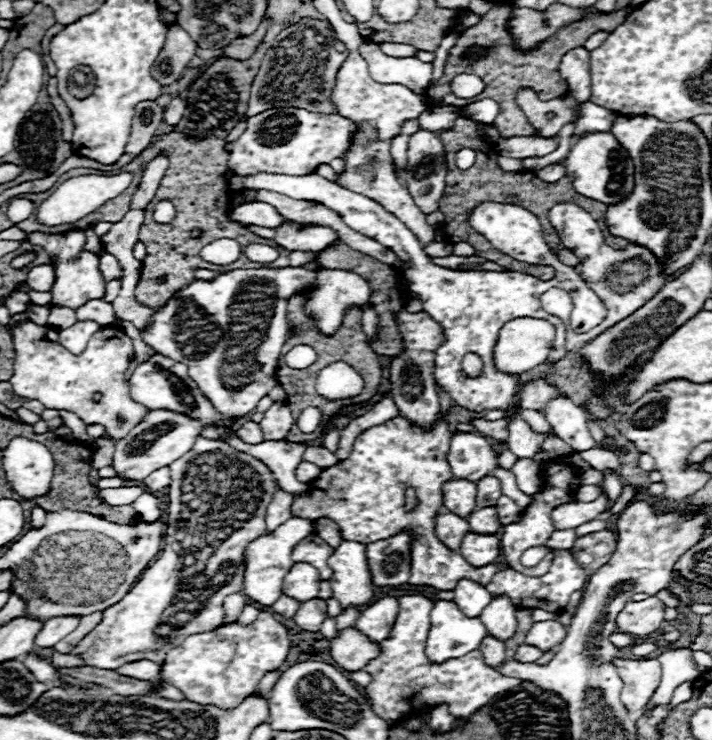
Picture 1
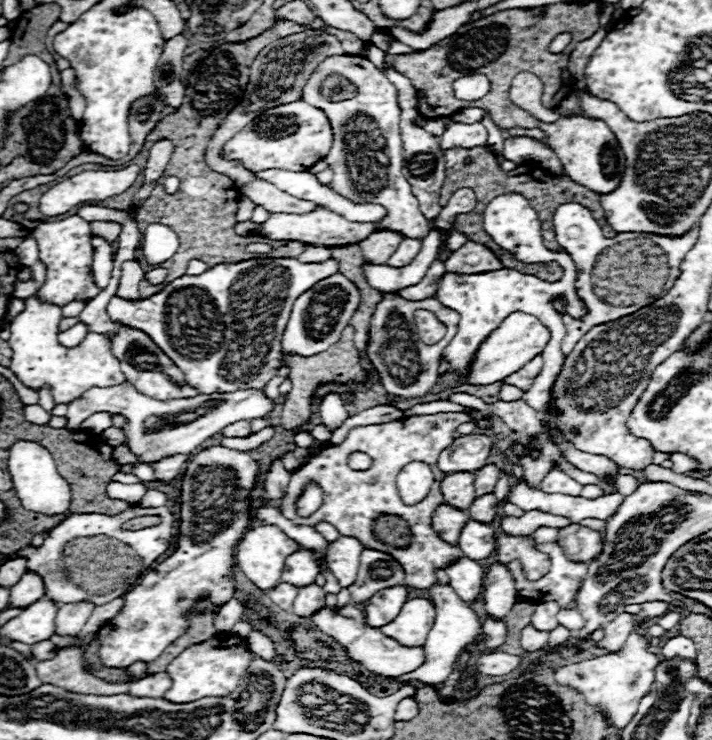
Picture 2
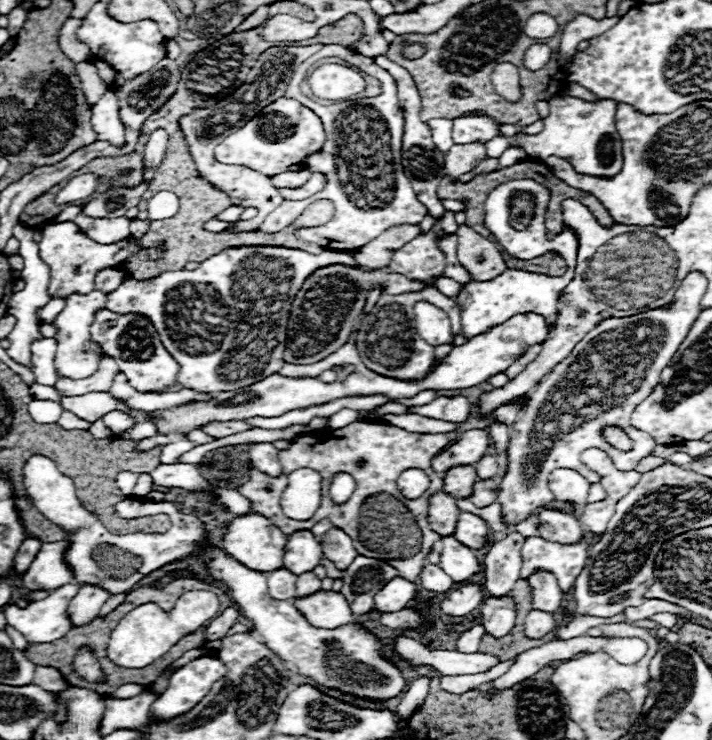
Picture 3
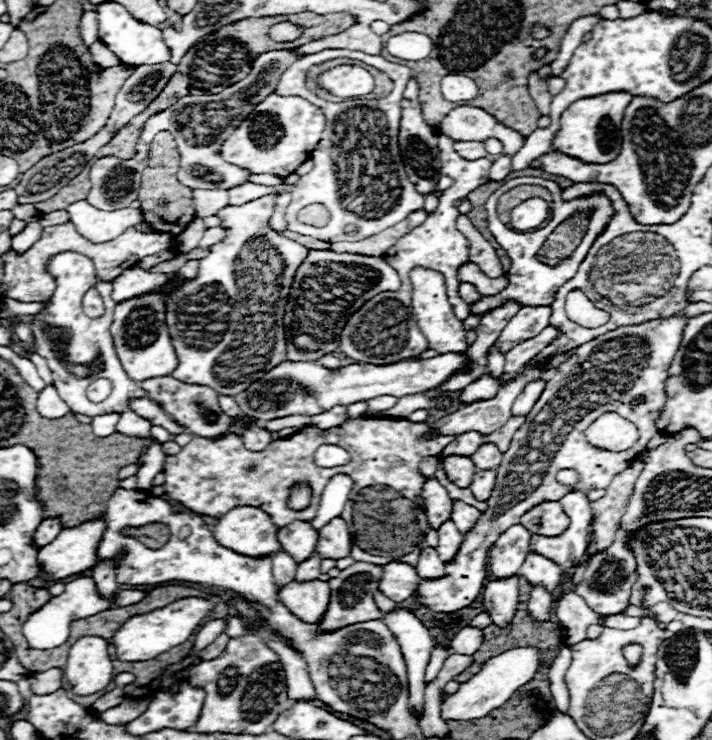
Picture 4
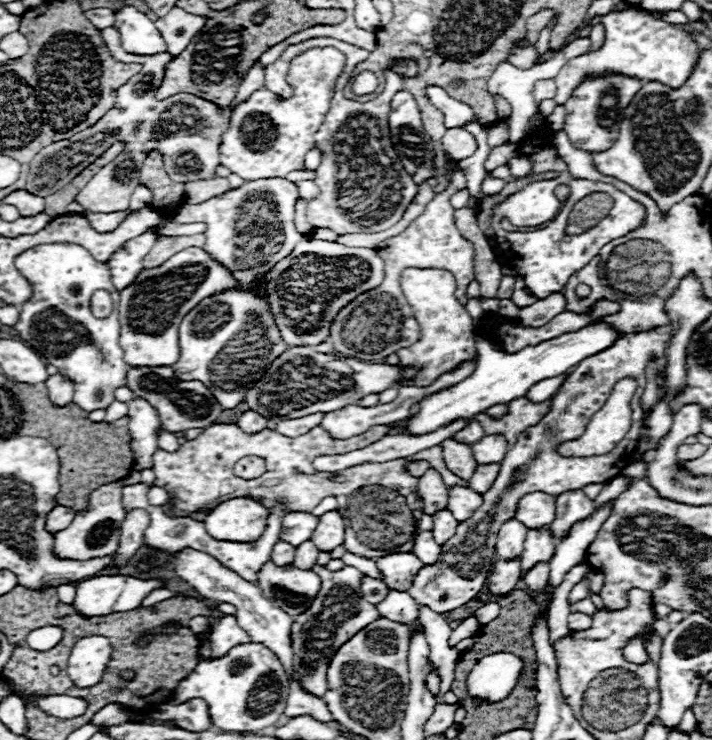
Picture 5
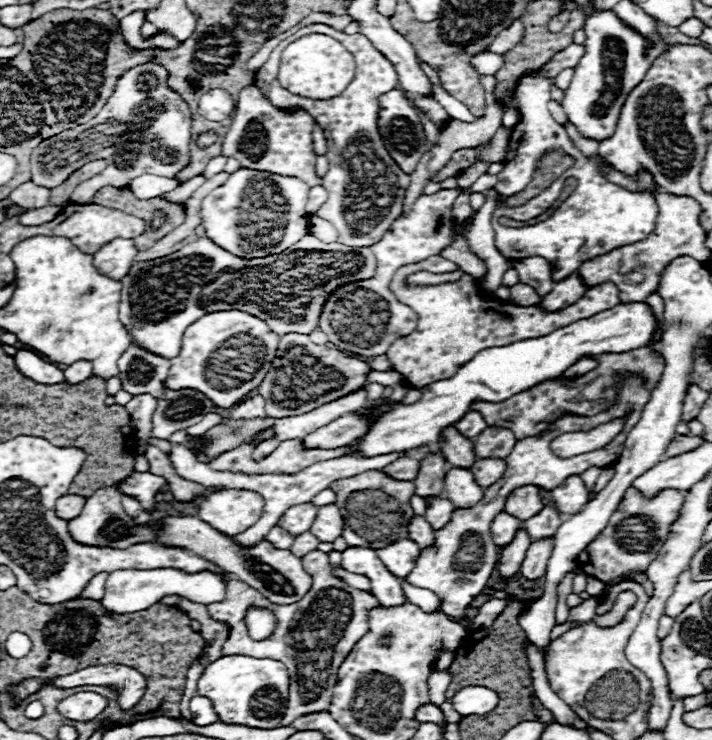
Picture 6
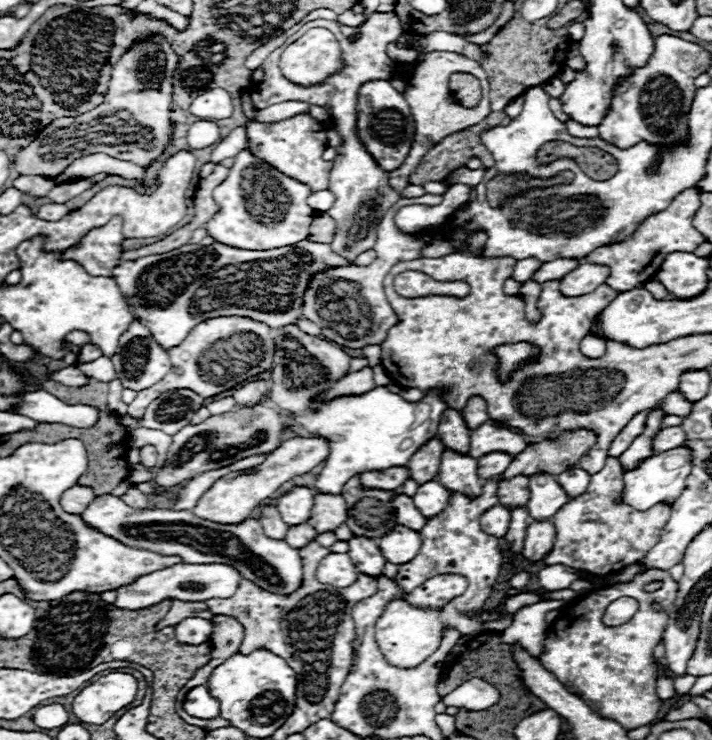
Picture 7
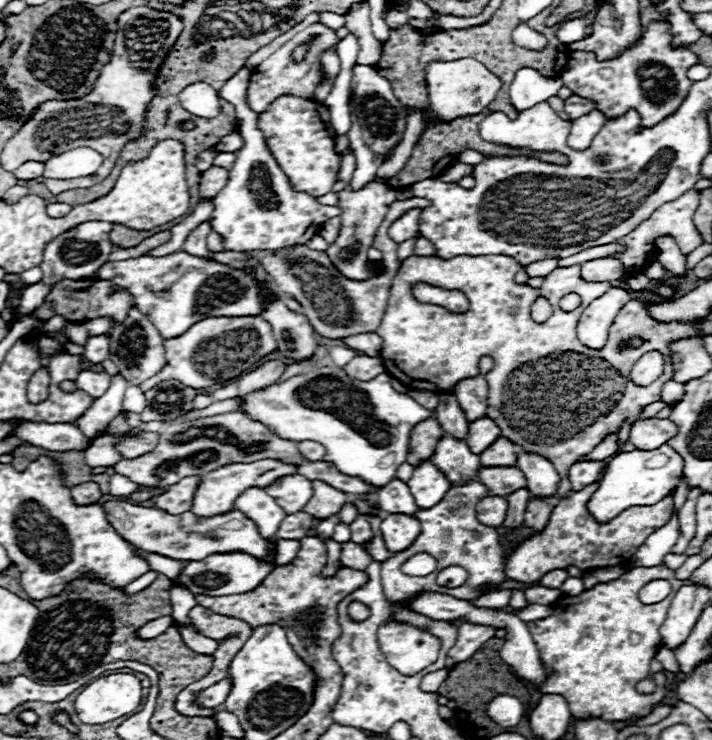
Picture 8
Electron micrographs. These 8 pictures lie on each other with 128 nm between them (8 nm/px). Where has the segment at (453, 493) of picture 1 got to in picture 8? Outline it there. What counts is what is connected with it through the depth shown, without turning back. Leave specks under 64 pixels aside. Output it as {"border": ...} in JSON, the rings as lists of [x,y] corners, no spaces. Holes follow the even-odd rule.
{"border":[[[440,392],[438,394],[438,406],[434,408],[436,420],[440,422],[442,430],[450,436],[456,436],[460,440],[466,440],[468,436],[468,420],[456,400],[454,394]]]}

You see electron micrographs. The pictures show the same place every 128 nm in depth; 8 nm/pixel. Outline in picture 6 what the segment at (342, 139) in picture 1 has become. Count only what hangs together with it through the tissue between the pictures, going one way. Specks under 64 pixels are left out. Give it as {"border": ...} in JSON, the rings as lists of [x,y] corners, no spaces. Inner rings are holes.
{"border":[[[308,34],[308,36],[302,36],[300,40],[292,42],[284,52],[282,56],[290,56],[290,58],[296,58],[298,64],[294,64],[294,70],[300,74],[302,80],[302,90],[308,90],[304,92],[304,96],[310,96],[310,98],[332,98],[332,96],[338,96],[346,84],[350,84],[350,80],[354,78],[354,56],[334,38],[326,36],[326,34]],[[246,86],[240,92],[234,122],[224,136],[222,154],[228,158],[236,158],[244,168],[274,172],[282,176],[296,176],[308,186],[320,186],[322,180],[318,178],[314,166],[316,154],[312,146],[312,128],[314,118],[306,112],[296,112],[290,116],[284,114],[280,108],[274,108],[272,104],[254,104],[254,90]]]}

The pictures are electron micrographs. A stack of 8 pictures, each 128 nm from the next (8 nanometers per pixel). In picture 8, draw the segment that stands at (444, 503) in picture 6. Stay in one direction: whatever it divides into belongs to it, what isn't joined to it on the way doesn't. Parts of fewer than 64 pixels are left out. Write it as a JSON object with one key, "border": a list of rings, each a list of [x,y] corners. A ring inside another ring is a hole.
{"border":[[[430,460],[414,466],[414,474],[408,480],[410,492],[418,508],[432,508],[450,490],[450,480]]]}

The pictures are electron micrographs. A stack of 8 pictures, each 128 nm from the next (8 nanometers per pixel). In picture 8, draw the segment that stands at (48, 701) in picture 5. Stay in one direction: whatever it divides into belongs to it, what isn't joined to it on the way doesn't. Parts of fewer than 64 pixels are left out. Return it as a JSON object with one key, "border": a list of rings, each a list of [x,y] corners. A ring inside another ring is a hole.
{"border":[[[132,674],[100,676],[76,698],[76,712],[84,724],[104,724],[130,714],[142,700],[140,680]]]}

